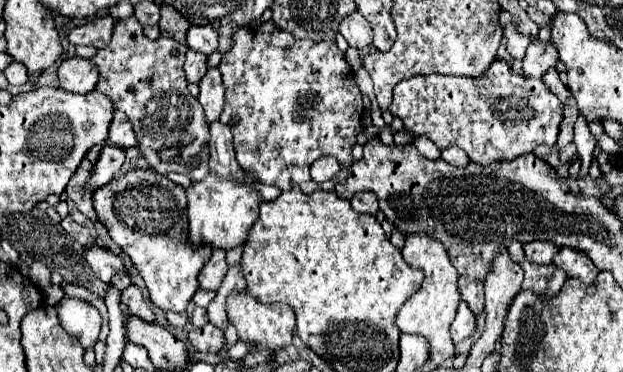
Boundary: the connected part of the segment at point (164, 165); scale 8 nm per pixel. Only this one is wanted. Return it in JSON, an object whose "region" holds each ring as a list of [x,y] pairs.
{"region":[[[127,17],[117,21],[111,43],[99,49],[91,61],[99,69],[99,83],[95,89],[99,89],[99,93],[107,93],[107,97],[115,101],[115,109],[127,113],[139,141],[139,149],[149,161],[151,169],[161,175],[181,173],[191,181],[199,181],[209,175],[209,129],[201,103],[187,89],[187,79],[183,73],[185,51],[187,47],[171,37],[159,37],[157,41],[147,39],[139,21],[135,21],[135,17]]]}

